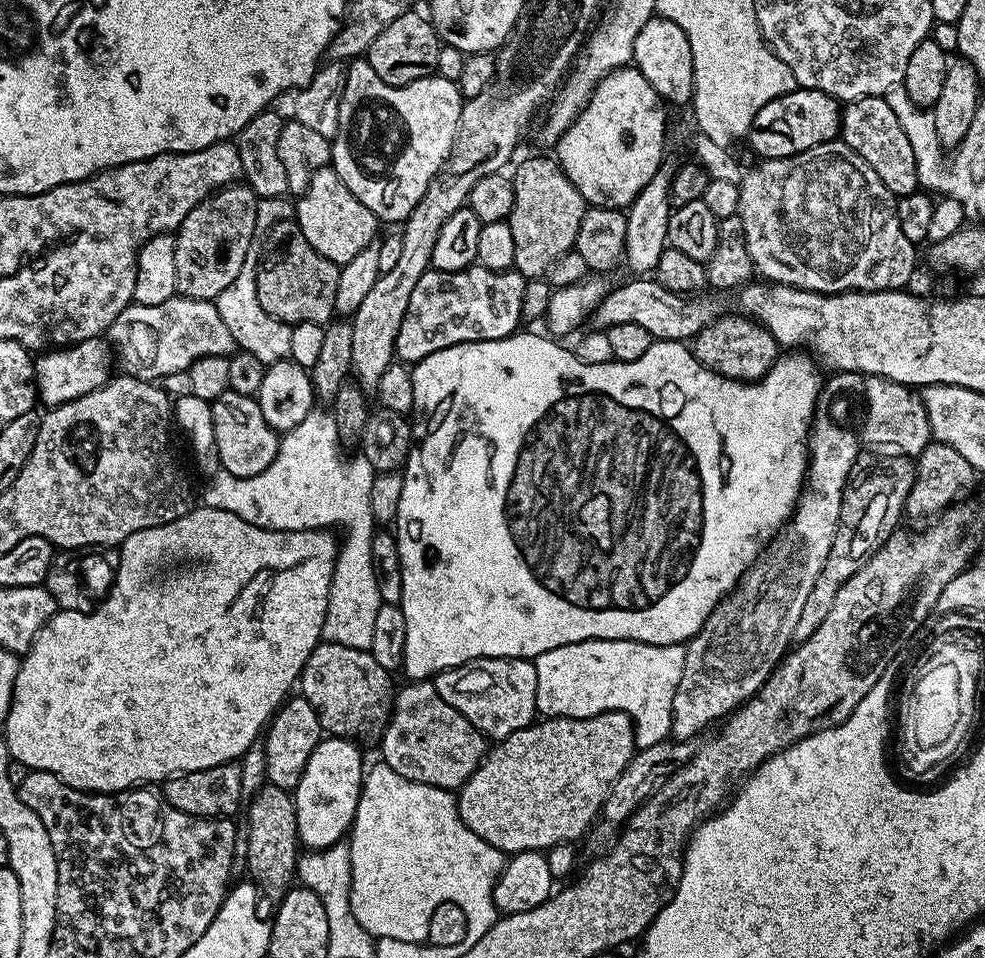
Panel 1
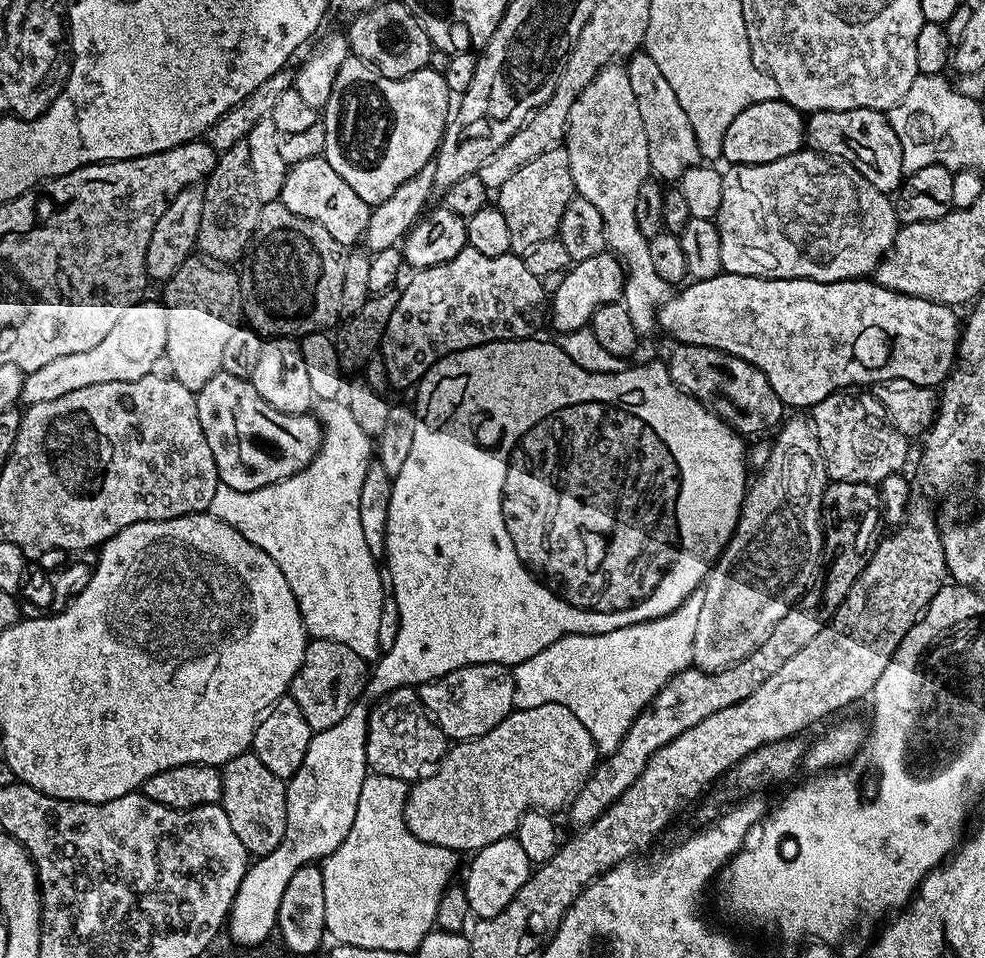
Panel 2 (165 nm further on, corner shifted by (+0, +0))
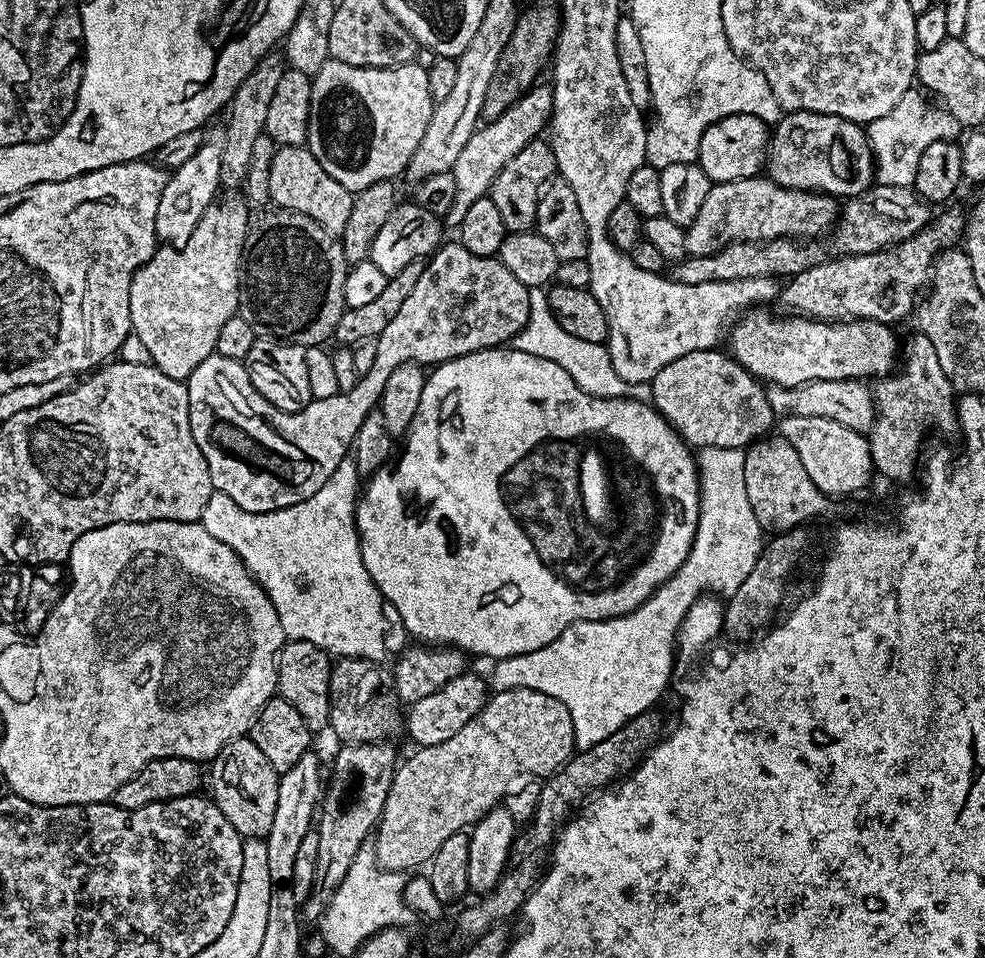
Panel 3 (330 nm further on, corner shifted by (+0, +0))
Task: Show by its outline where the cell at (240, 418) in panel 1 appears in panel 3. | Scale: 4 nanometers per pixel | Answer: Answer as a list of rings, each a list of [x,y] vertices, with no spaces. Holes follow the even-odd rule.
[[[459,242],[441,243],[424,264],[420,279],[414,290],[407,295],[406,302],[399,307],[398,314],[386,325],[378,342],[378,354],[371,369],[360,377],[358,386],[346,394],[313,399],[302,410],[283,412],[278,410],[250,382],[247,367],[234,358],[217,354],[206,358],[204,362],[187,378],[188,401],[190,402],[190,430],[206,466],[210,466],[210,478],[215,491],[226,494],[242,506],[247,512],[273,512],[298,502],[306,502],[326,486],[330,474],[338,470],[343,460],[349,459],[352,443],[358,434],[358,426],[366,422],[366,414],[377,411],[382,390],[390,374],[403,364],[421,366],[439,366],[447,360],[459,360],[466,354],[487,352],[507,345],[526,326],[530,318],[530,298],[528,288],[496,256],[470,254],[466,246]]]

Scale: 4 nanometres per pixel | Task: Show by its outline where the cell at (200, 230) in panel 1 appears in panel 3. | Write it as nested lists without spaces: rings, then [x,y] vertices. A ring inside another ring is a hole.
[[[273,50],[264,56],[250,74],[246,74],[246,82],[238,86],[238,90],[232,96],[232,103],[227,105],[228,125],[222,128],[224,133],[224,146],[222,148],[222,174],[220,183],[225,189],[236,190],[241,187],[250,170],[250,154],[254,151],[256,139],[265,135],[264,123],[266,114],[270,111],[270,102],[274,98],[274,89],[282,74],[286,71],[285,61],[279,51]]]

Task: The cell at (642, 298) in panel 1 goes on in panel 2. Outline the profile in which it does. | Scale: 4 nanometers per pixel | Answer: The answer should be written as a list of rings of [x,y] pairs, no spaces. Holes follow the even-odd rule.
[[[723,271],[714,278],[705,280],[692,280],[685,283],[677,294],[669,295],[668,301],[661,304],[659,312],[656,314],[656,322],[659,331],[665,332],[668,336],[673,336],[676,344],[693,344],[694,346],[710,346],[714,350],[722,350],[734,358],[742,358],[750,362],[762,374],[766,374],[766,382],[778,394],[778,398],[789,409],[804,408],[810,410],[818,402],[822,402],[828,396],[837,395],[841,390],[848,390],[851,384],[869,384],[875,386],[884,384],[887,380],[894,378],[906,378],[906,382],[914,382],[922,388],[932,388],[943,385],[944,379],[952,370],[952,365],[956,363],[956,346],[960,342],[962,331],[961,321],[956,321],[955,307],[938,302],[930,302],[926,298],[917,296],[907,296],[898,294],[894,290],[884,288],[880,284],[868,278],[859,280],[839,280],[823,284],[813,280],[767,280],[766,278],[754,278],[753,276],[743,276],[742,274],[730,274]]]

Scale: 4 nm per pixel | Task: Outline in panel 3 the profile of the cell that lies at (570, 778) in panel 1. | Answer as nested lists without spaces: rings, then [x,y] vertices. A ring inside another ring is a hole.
[[[525,688],[492,692],[480,713],[466,722],[466,726],[462,726],[454,738],[446,738],[446,742],[438,742],[438,746],[417,747],[413,756],[405,760],[403,757],[399,761],[396,771],[392,773],[386,806],[374,832],[376,861],[388,872],[407,873],[408,868],[423,869],[435,858],[446,838],[471,829],[491,808],[503,801],[508,784],[514,777],[527,774],[547,778],[572,757],[575,748],[574,722],[570,722],[570,710],[566,710],[558,698]]]

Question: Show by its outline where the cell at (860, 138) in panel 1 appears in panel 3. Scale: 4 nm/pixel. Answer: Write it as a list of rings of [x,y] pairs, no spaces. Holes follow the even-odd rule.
[[[789,112],[781,115],[771,129],[766,176],[783,188],[851,198],[872,187],[875,175],[876,161],[868,133],[852,120],[817,112]]]

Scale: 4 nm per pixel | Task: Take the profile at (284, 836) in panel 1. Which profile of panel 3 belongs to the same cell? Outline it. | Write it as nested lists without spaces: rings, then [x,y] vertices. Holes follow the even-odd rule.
[[[239,736],[221,750],[211,761],[212,792],[210,798],[226,814],[226,822],[238,830],[241,838],[263,838],[274,823],[274,810],[278,807],[280,773],[270,766],[266,754],[248,736]]]

